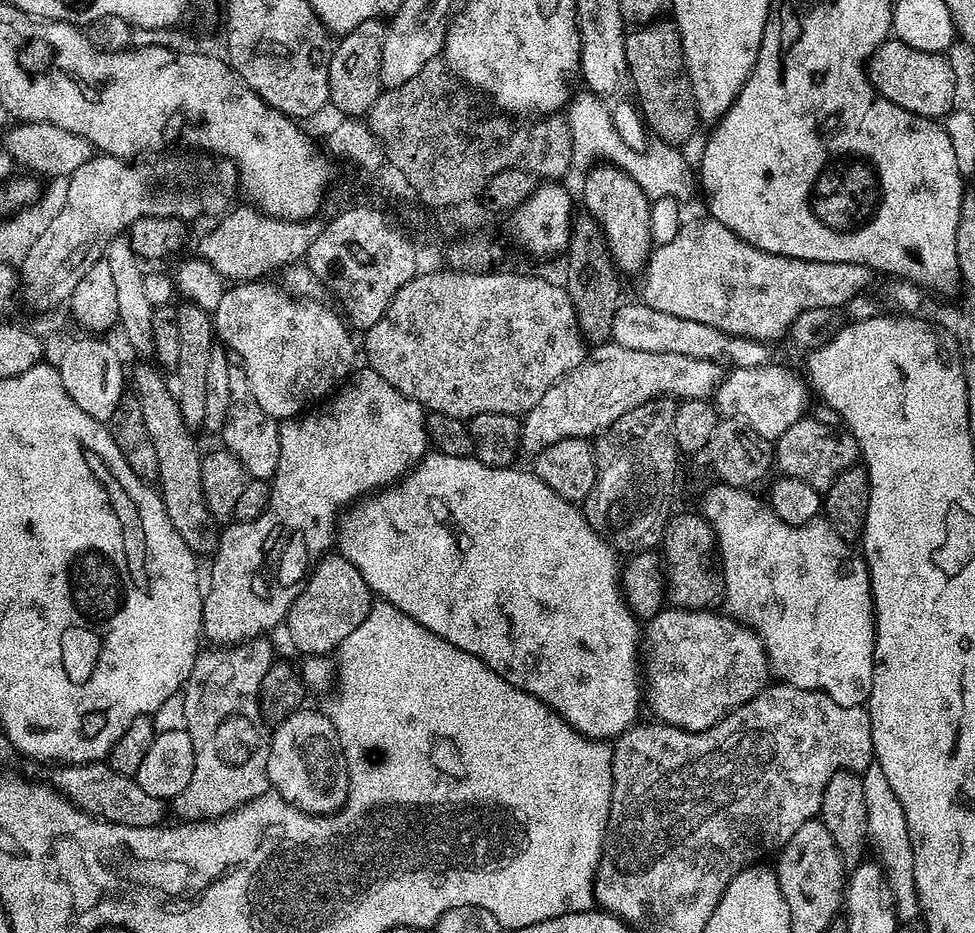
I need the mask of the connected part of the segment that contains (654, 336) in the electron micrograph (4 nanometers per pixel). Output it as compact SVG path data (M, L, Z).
M624 302L616 309L611 343L626 346L626 350L646 350L646 354L686 354L690 358L715 360L728 363L733 369L762 367L769 363L769 345L765 341L731 336L714 326L706 326L706 322L674 318L674 314L662 314L662 310L654 310L642 302L635 303Z

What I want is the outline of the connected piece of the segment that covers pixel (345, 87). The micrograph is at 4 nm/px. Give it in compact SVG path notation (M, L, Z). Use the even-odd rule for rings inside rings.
M383 19L367 20L354 30L343 33L335 41L330 58L330 104L334 109L344 112L348 118L367 117L368 111L378 102L382 85L382 46L386 24Z

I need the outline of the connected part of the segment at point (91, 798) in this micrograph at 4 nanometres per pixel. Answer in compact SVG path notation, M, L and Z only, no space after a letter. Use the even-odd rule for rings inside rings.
M97 762L94 764L66 764L53 767L51 772L51 787L55 788L57 792L61 792L74 807L81 808L81 810L87 812L89 816L94 816L98 820L109 820L115 824L130 826L131 828L155 828L165 823L165 801L161 799L161 797L146 794L146 790L142 790L142 786L138 786L138 782L133 777L118 774L106 762Z

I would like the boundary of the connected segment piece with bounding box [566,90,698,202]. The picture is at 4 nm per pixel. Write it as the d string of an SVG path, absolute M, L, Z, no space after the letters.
M587 91L580 93L567 105L566 119L570 126L570 138L572 139L572 163L580 170L587 170L597 162L607 162L614 167L622 169L648 196L648 199L660 200L663 196L671 196L677 202L688 200L698 192L698 176L688 165L688 160L683 156L679 147L652 142L645 156L639 156L626 141L620 137L612 116L601 97Z

